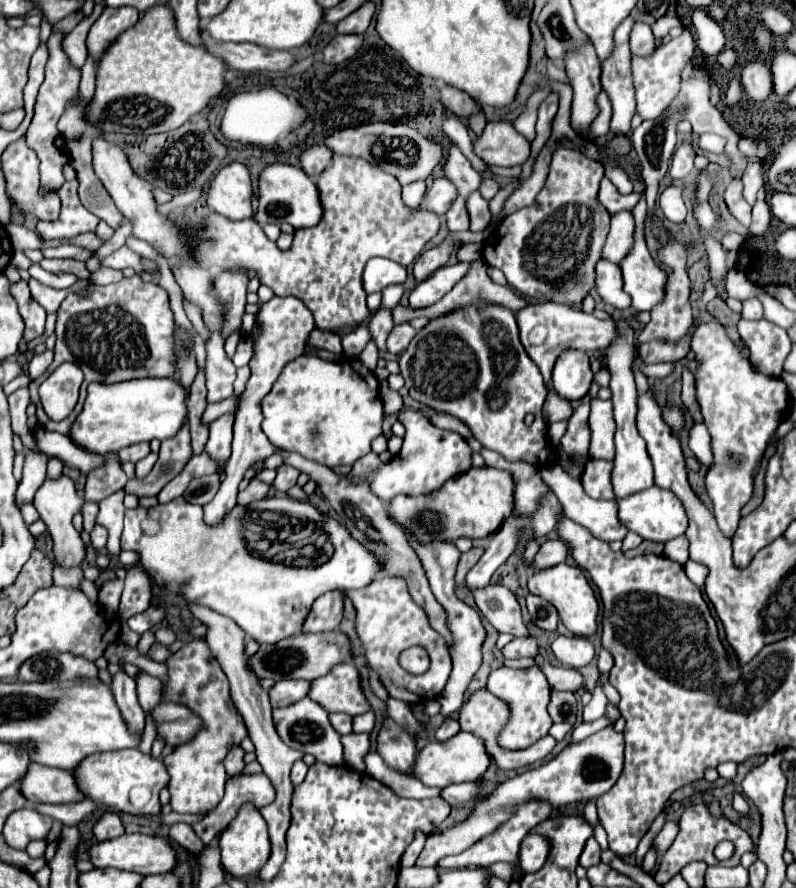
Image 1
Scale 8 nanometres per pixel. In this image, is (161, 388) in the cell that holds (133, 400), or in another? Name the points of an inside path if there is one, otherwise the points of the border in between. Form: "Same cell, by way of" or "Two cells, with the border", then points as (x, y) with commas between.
Same cell, by way of (147, 392)

